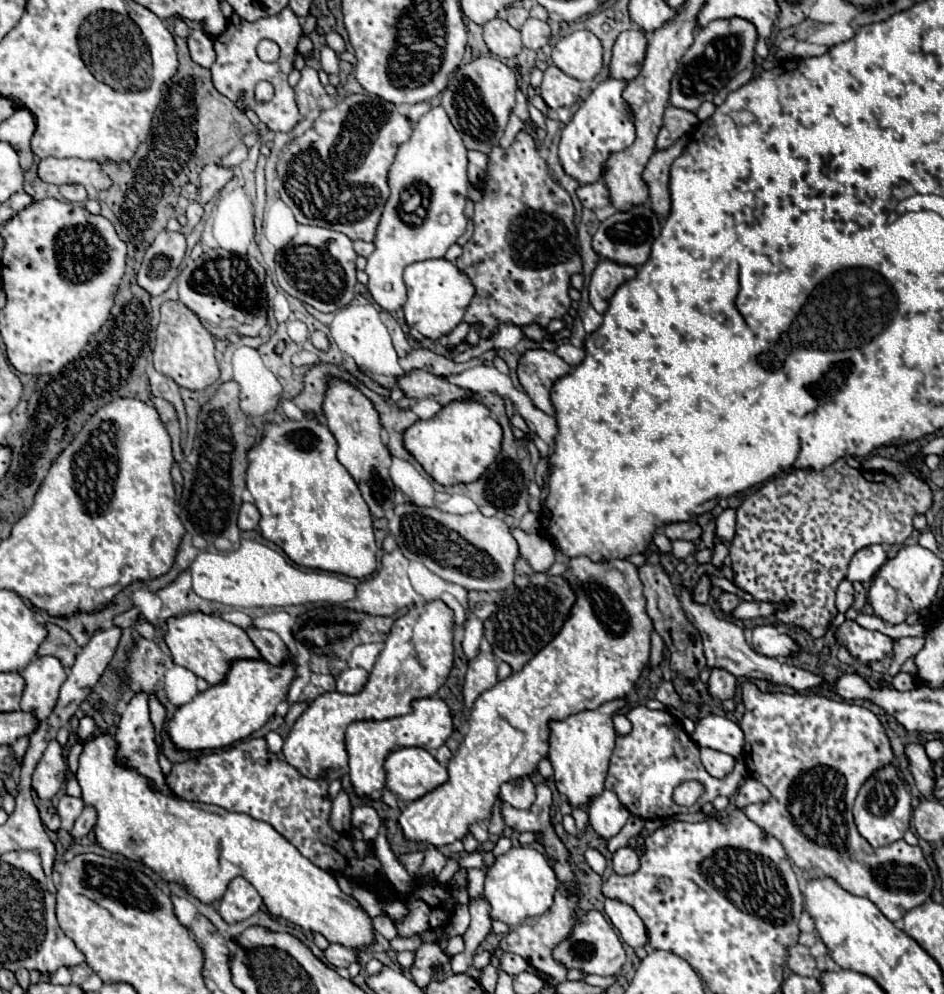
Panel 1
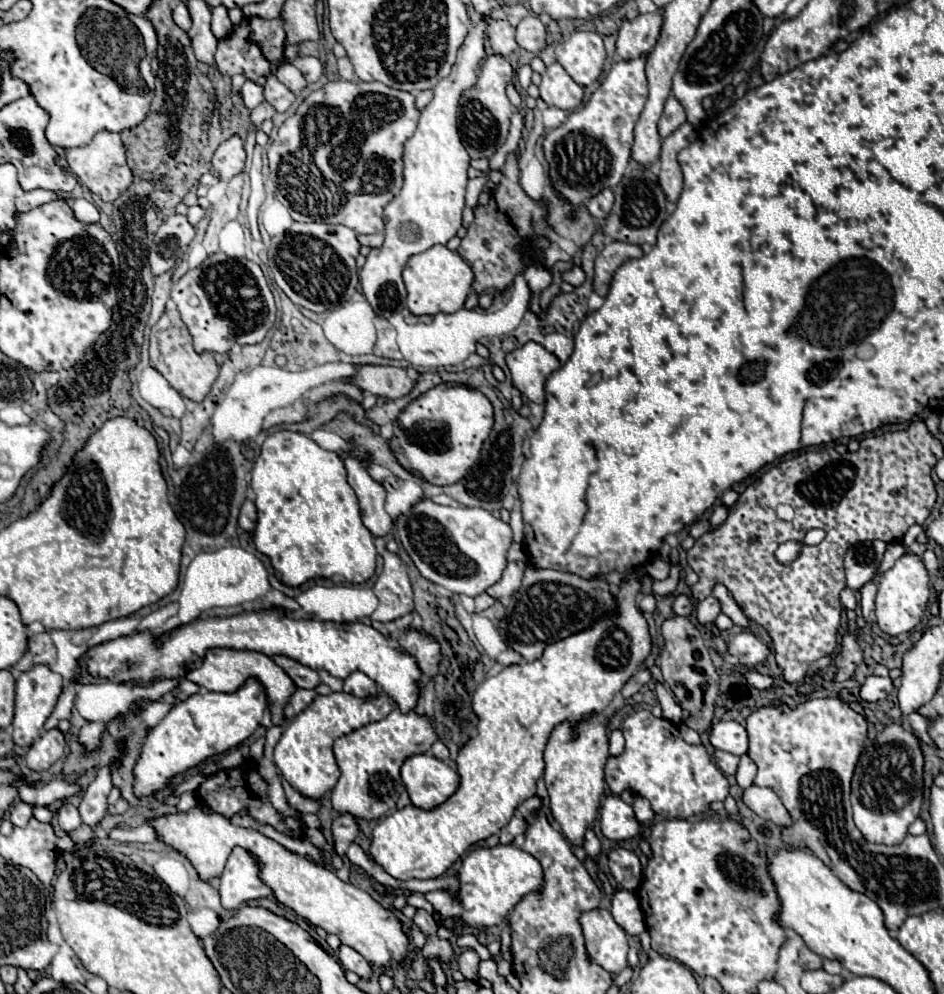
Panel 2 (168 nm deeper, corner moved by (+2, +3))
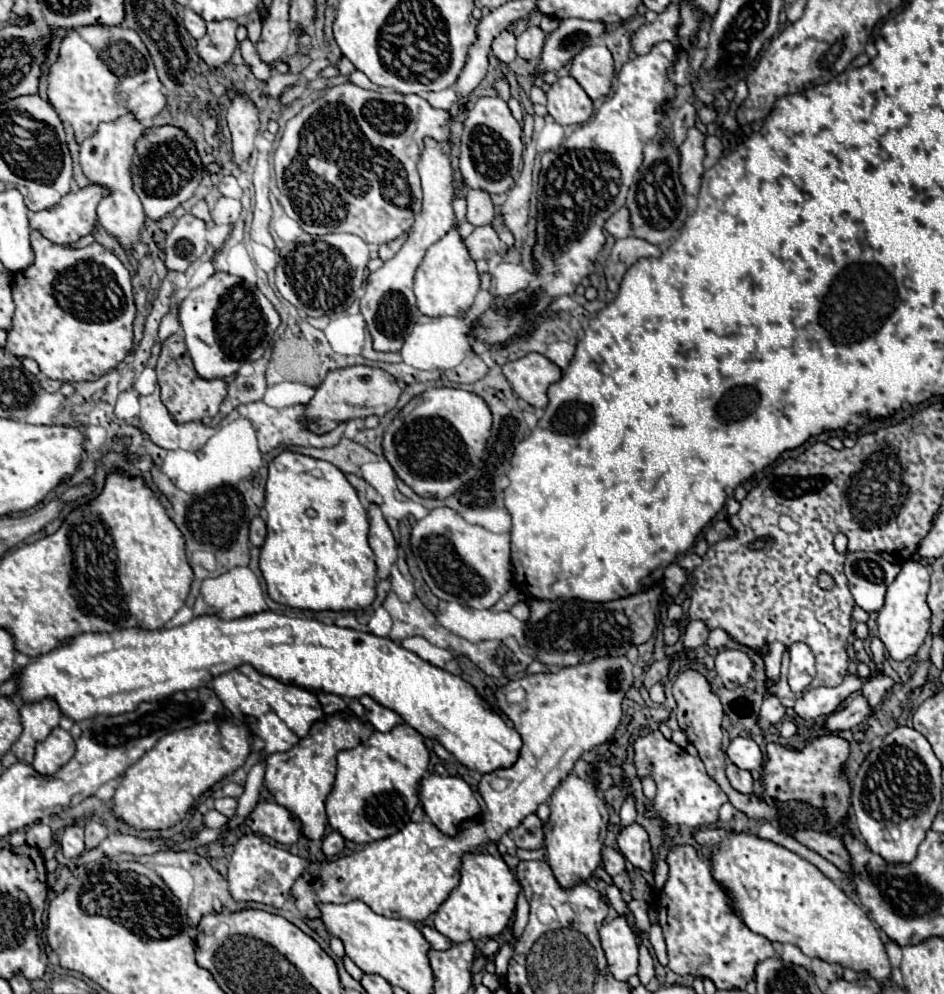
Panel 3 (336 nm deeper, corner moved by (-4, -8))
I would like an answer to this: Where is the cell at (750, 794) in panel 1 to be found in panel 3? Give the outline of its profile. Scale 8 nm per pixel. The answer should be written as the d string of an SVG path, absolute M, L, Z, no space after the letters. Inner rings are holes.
M793 827L791 831L795 833L795 839L799 843L817 851L821 857L831 861L843 873L849 871L849 851L845 851L845 845L841 839L835 839L835 837L825 835L825 833L817 833L813 829L795 829Z

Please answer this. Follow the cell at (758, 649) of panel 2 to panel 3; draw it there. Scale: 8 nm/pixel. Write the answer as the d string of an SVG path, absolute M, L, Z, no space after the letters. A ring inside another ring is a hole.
M721 649L715 657L715 671L727 689L735 689L749 681L753 663L747 653L739 649Z

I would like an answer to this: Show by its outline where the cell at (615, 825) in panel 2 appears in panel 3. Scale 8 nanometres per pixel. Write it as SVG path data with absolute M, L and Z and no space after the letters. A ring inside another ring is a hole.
M633 823L625 829L621 829L619 837L617 837L617 845L621 849L621 853L639 869L643 871L653 871L653 851L651 851L651 843L647 837L647 831Z

